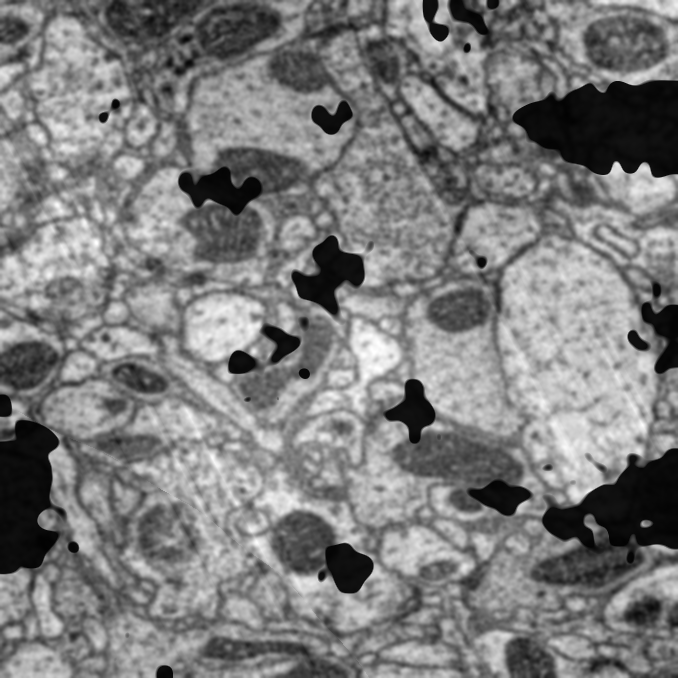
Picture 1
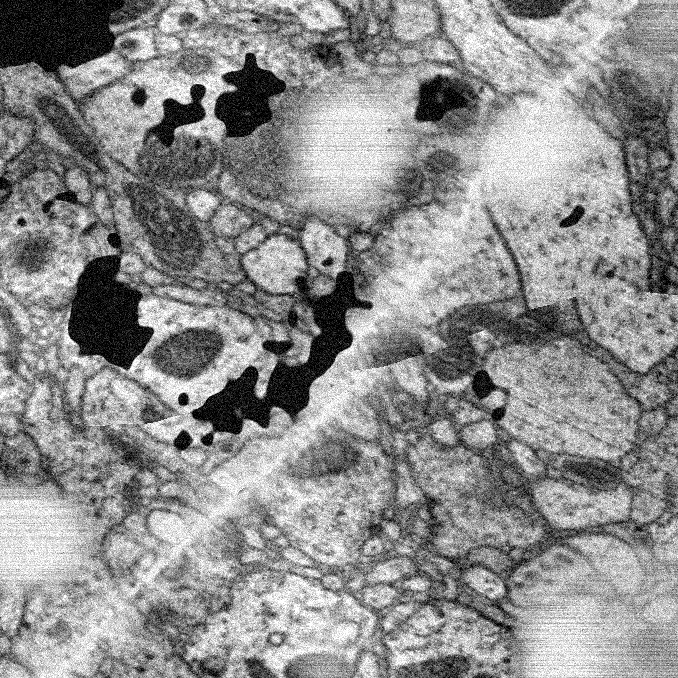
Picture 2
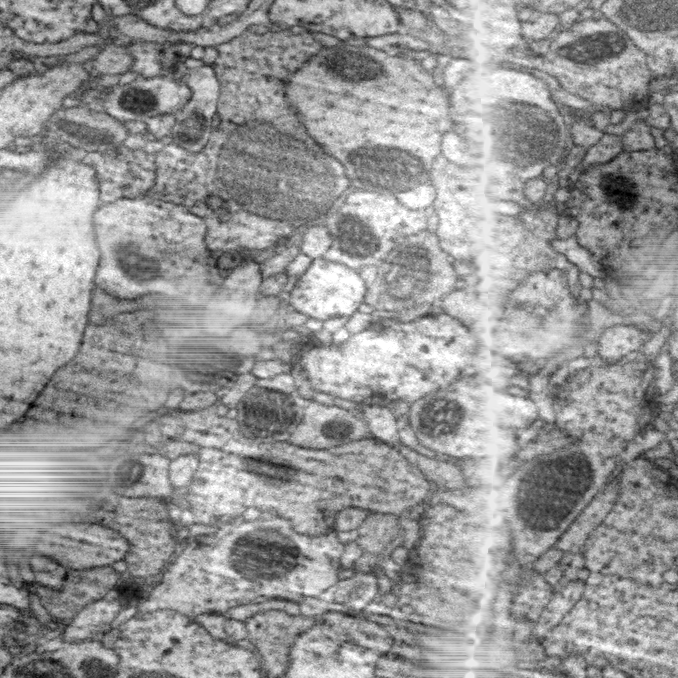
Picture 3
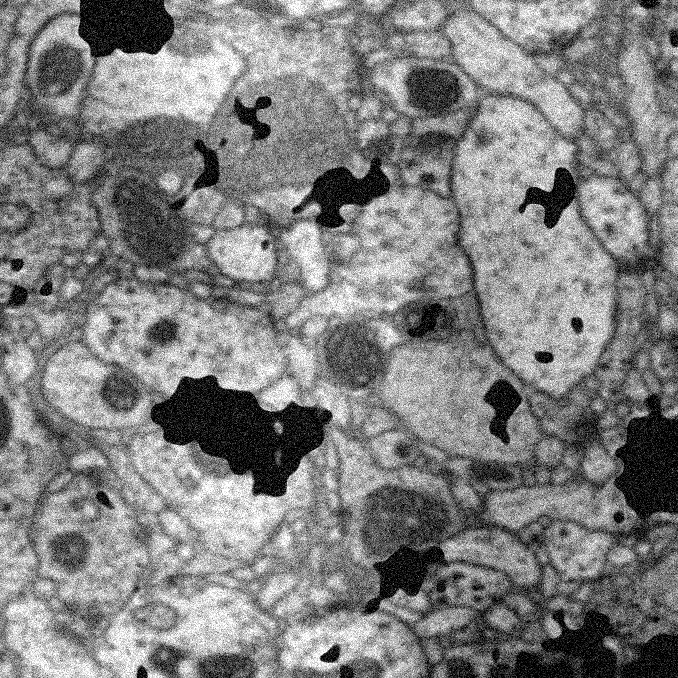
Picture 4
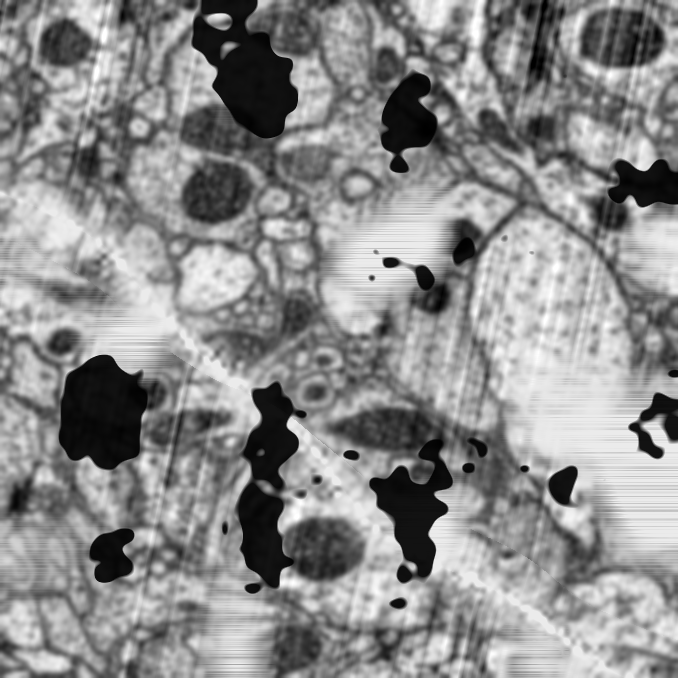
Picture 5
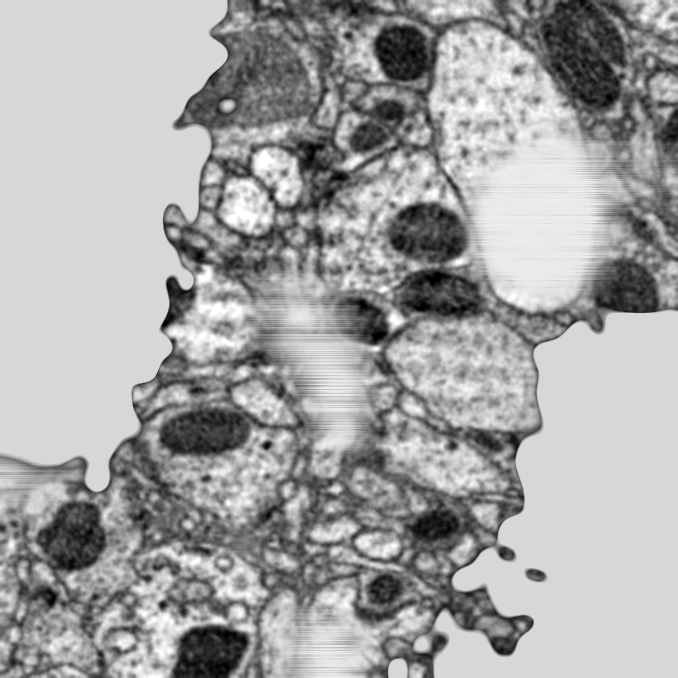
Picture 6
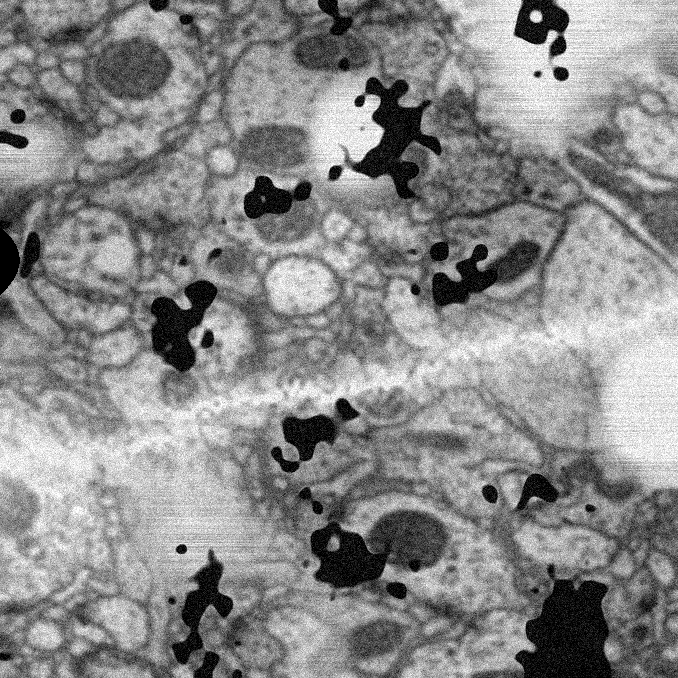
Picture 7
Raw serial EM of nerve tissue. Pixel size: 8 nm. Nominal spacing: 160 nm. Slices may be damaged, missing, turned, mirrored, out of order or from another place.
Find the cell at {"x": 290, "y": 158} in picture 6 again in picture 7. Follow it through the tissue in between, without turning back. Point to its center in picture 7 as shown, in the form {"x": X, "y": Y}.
{"x": 415, "y": 320}

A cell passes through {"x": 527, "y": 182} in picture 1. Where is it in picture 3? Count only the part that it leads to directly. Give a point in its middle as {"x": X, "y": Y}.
{"x": 125, "y": 172}

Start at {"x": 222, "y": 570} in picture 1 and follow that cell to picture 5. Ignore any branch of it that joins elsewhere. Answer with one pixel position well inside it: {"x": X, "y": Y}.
{"x": 181, "y": 508}

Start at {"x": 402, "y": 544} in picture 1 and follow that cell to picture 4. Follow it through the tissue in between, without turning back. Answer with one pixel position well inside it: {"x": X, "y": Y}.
{"x": 493, "y": 547}

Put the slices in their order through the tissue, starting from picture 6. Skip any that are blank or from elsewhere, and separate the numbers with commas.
6, 2, 4, 3, 7, 5, 1

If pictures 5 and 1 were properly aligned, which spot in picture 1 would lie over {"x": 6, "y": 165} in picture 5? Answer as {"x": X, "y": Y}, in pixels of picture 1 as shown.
{"x": 14, "y": 221}

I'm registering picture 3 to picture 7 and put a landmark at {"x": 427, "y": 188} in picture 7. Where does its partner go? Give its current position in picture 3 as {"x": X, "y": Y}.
{"x": 216, "y": 192}

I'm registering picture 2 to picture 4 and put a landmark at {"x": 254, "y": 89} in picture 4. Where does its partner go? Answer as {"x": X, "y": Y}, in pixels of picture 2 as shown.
{"x": 281, "y": 107}

